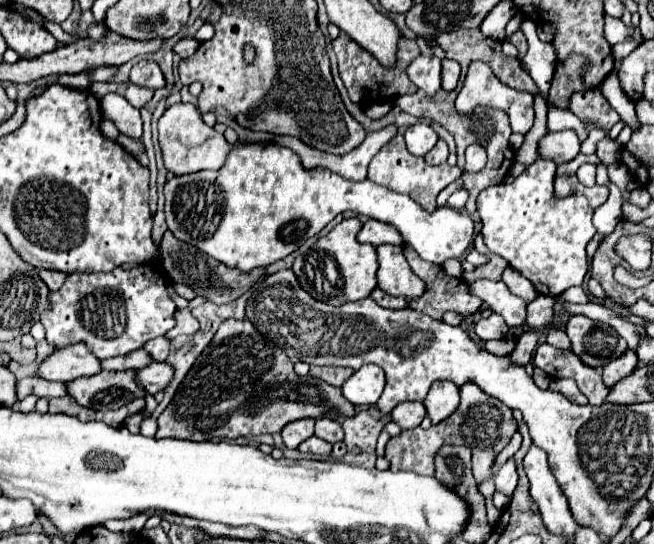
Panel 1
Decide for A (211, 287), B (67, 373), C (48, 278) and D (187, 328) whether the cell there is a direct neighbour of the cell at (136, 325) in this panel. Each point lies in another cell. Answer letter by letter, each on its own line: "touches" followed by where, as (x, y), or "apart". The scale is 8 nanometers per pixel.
A: touches (164, 269)
B: touches (86, 348)
C: touches (61, 286)
D: touches (175, 323)

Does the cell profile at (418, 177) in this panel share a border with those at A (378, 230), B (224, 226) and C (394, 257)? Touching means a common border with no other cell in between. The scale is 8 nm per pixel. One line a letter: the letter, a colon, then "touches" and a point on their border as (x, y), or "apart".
A: apart
B: touches (402, 193)
C: apart

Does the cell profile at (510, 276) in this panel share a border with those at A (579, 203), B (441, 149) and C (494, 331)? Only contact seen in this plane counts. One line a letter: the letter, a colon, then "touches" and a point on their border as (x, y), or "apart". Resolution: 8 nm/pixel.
A: touches (525, 277)
B: apart
C: apart

